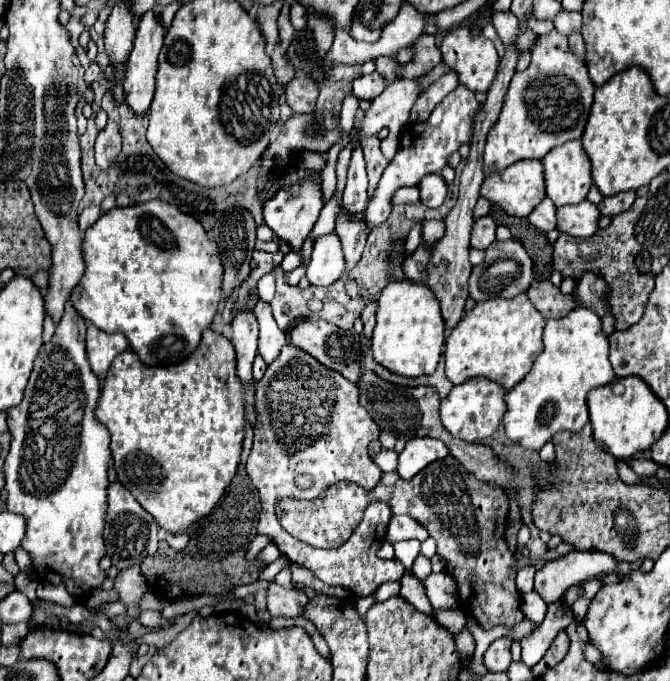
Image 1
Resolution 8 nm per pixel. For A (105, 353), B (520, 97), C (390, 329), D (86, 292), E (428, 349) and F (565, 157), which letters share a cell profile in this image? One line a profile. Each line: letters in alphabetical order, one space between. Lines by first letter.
A
B
C E
D
F

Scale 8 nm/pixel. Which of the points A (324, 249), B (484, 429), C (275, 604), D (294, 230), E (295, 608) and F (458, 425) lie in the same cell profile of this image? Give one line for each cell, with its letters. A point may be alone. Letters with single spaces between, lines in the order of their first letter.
A
B F
C E
D

